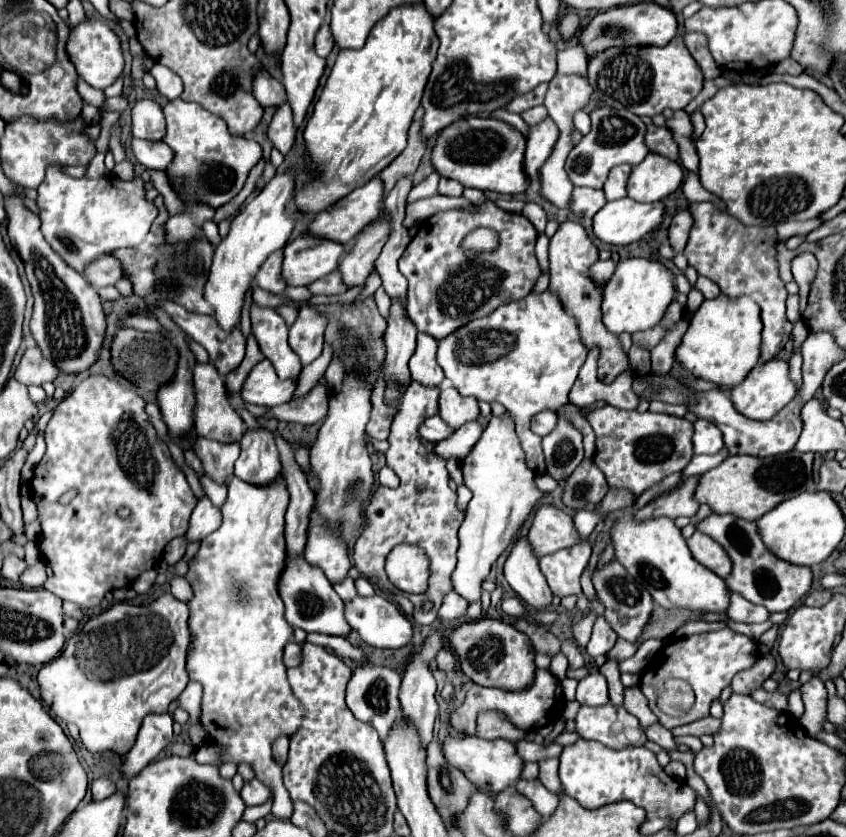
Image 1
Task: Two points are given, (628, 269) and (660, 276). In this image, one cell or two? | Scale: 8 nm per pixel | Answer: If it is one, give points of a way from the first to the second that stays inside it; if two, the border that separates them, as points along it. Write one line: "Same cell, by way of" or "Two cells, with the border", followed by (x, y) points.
Same cell, by way of (645, 283)

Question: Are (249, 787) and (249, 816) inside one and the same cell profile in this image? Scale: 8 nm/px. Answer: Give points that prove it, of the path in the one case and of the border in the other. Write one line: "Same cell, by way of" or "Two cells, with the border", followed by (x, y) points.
Two cells, with the border (247, 806), (253, 807), (263, 805), (271, 797), (272, 791)

